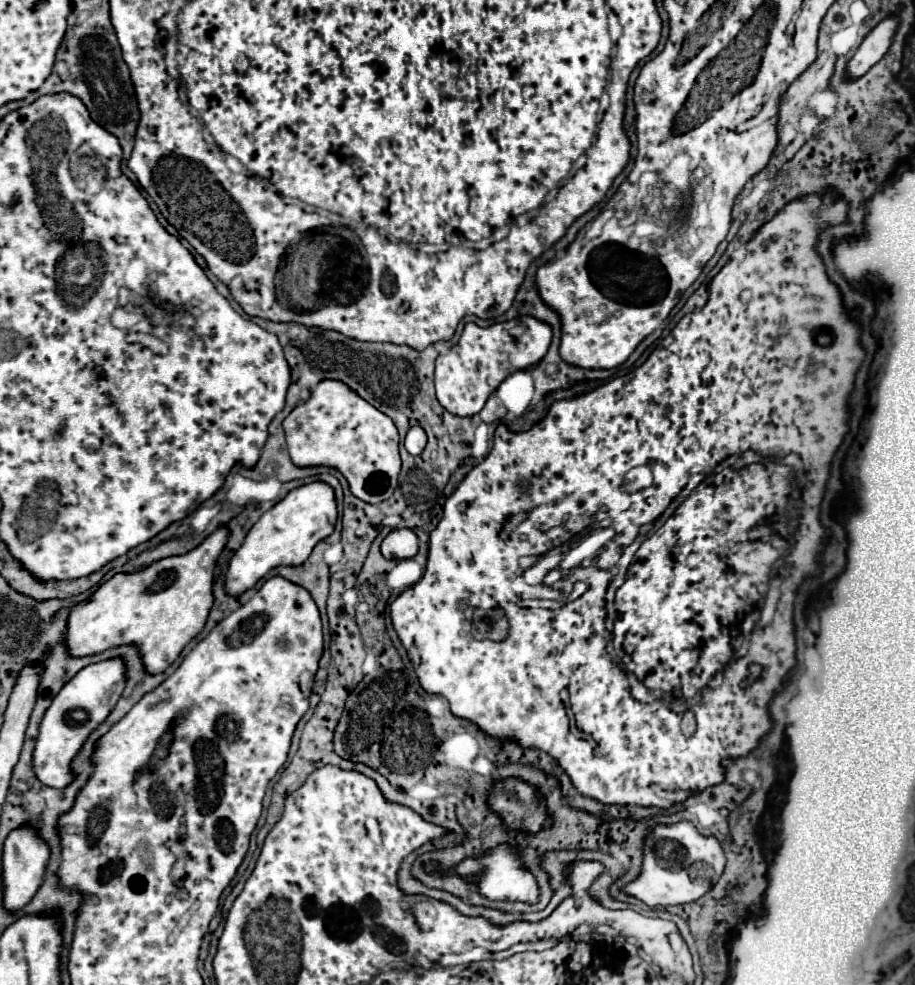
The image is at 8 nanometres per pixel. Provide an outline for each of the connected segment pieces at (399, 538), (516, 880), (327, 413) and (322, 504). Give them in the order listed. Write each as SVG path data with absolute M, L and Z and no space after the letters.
M410 528L394 530L382 542L382 554L388 560L414 558L416 552L418 552L418 538Z
M500 846L496 850L492 850L488 856L482 858L466 858L464 862L460 862L456 866L458 874L474 880L480 888L480 892L490 898L490 900L526 900L526 902L536 902L538 896L538 888L536 882L532 880L532 874L526 870L520 870L520 864L516 860L516 856L510 852L510 848Z
M320 380L310 398L298 404L282 422L290 458L296 466L334 466L338 468L356 498L378 504L388 500L398 488L400 436L392 418L360 398L342 380Z
M310 482L290 490L274 504L274 508L262 514L262 518L250 528L236 556L232 556L226 574L228 592L244 592L244 588L252 588L262 576L280 564L302 564L312 554L314 546L334 532L336 520L338 506L330 484Z

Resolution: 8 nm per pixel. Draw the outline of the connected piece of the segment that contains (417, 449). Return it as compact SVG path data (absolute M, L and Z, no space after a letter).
M412 426L412 428L410 428L410 432L406 434L404 446L406 446L406 450L408 450L412 456L418 456L418 454L424 450L426 442L428 442L426 432L424 432L420 426Z

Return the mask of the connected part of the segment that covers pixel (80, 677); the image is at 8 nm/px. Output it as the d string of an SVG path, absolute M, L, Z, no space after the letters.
M122 656L88 664L70 682L64 684L52 706L46 710L36 738L34 772L42 784L62 790L74 782L76 774L72 770L72 762L76 754L82 750L86 738L106 720L110 710L116 706L124 686L126 662Z

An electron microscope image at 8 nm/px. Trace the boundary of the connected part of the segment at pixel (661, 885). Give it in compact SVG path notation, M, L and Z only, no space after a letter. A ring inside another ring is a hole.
M678 822L670 826L656 826L648 838L644 840L644 864L642 874L630 882L624 892L636 896L648 906L670 906L670 904L686 904L702 898L714 882L722 876L726 866L724 850L714 836L702 836L690 822ZM696 862L706 862L712 866L712 882L692 882L690 880L690 866Z

